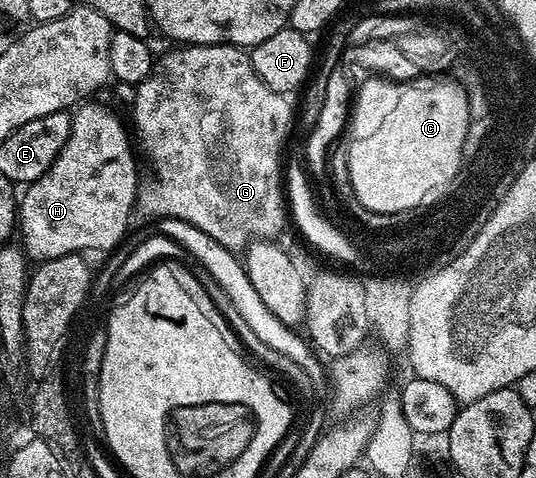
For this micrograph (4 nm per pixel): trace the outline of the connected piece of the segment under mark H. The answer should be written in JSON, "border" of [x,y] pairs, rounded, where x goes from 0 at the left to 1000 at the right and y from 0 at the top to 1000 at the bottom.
{"border":[[[149,218],[134,238],[134,266],[103,341],[73,374],[56,381],[50,400],[34,423],[35,496],[49,540],[65,550],[114,540],[162,525],[209,527],[231,506],[244,446],[252,441],[256,400],[263,379],[256,374],[256,345],[237,274],[224,249],[196,220]]]}

